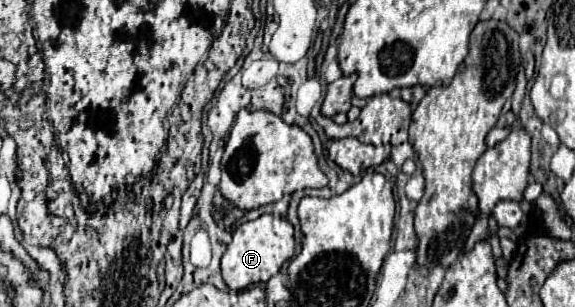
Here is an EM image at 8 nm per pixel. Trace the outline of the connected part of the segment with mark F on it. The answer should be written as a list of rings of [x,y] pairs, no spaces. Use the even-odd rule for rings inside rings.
[[[262,215],[254,221],[242,223],[234,233],[228,249],[222,255],[222,277],[234,291],[244,289],[252,283],[266,283],[274,277],[280,267],[294,255],[294,229],[292,225],[276,215]]]

